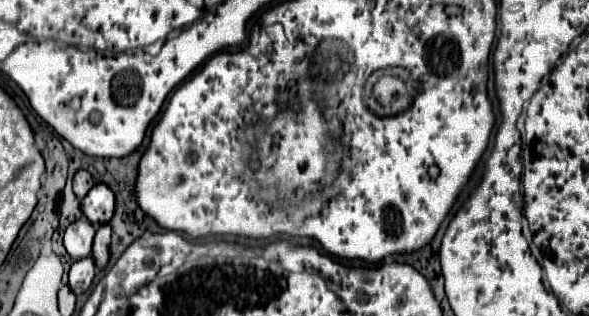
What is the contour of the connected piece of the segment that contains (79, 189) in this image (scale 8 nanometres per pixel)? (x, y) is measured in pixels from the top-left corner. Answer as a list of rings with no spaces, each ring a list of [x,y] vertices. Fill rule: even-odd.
[[[77,170],[75,178],[73,178],[73,192],[81,200],[87,196],[87,192],[93,188],[93,184],[95,184],[95,180],[91,174],[87,174],[87,170]]]

